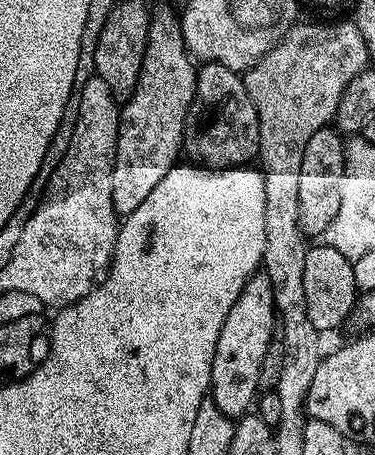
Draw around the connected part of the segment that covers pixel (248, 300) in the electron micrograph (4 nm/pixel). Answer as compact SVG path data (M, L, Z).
M265 271L251 272L248 283L242 285L242 294L235 299L232 307L227 309L224 323L218 326L218 349L210 359L209 396L218 404L222 413L245 415L251 412L260 393L260 367L264 367L264 355L271 341L276 337L276 314L274 296L272 295L272 279L268 279Z

